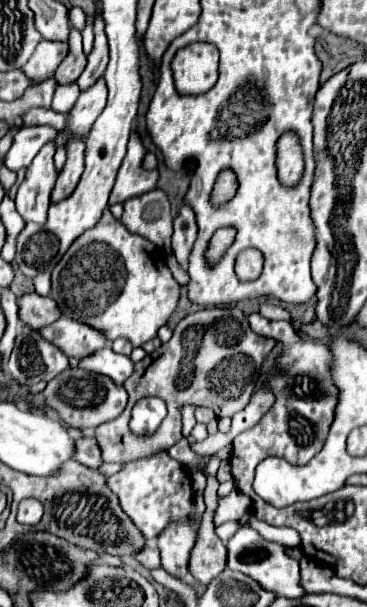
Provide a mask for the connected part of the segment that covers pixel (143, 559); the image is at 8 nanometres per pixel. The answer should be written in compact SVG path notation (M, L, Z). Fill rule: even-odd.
M145 546L135 558L137 558L145 568L149 568L149 570L161 568L161 562L159 562L159 550L157 550L157 548L149 548L149 546Z

